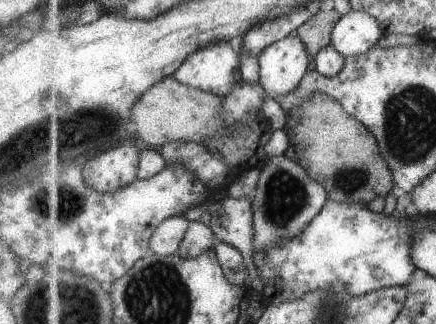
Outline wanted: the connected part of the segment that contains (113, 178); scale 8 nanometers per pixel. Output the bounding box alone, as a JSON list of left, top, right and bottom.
[82,140,142,194]

